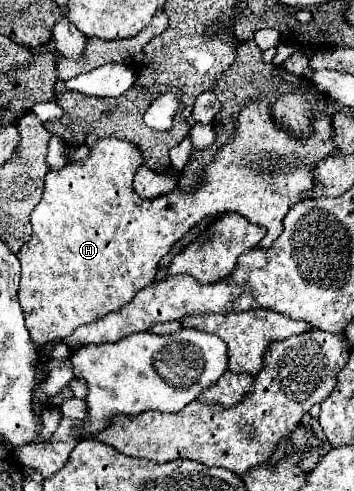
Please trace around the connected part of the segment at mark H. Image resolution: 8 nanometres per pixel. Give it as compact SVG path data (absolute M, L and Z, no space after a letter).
M255 100L251 106L241 110L239 128L233 140L229 140L229 144L219 150L219 158L207 166L199 190L191 190L191 194L187 194L177 186L171 194L165 194L157 200L145 200L135 194L133 174L143 164L143 156L139 148L119 138L99 140L85 162L67 164L59 172L49 172L45 176L43 198L31 212L31 240L17 252L21 262L19 302L33 342L43 344L63 340L75 328L123 308L139 290L153 282L157 264L171 250L171 246L207 216L221 212L243 214L249 222L257 222L259 226L267 228L259 248L269 248L283 232L287 210L313 186L311 172L315 164L335 150L331 118L315 116L313 128L315 132L311 138L297 140L271 120L271 108L267 100Z

